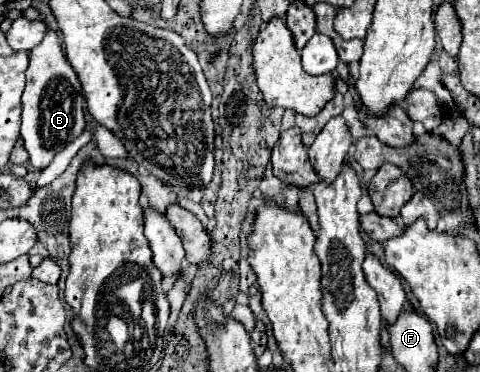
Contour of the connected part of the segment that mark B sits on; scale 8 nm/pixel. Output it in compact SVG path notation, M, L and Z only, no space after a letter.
M46 30L44 40L30 50L30 64L26 70L26 90L22 96L22 138L30 144L30 162L34 168L44 170L56 152L82 134L84 120L84 92L80 80L66 60L58 34Z

